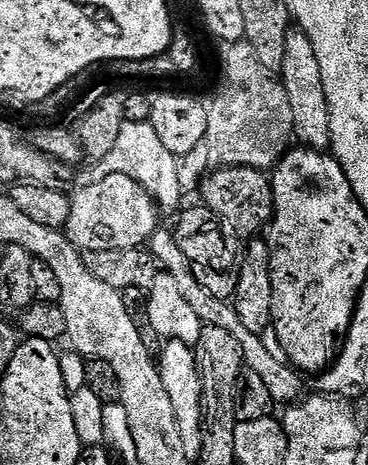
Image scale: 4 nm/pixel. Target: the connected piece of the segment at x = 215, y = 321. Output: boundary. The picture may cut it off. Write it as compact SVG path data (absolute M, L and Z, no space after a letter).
M167 226L160 227L158 232L153 233L149 241L149 251L164 269L167 267L168 270L171 271L170 277L179 284L181 290L184 292L185 298L188 299L190 306L193 306L193 310L200 316L204 325L227 328L231 331L233 336L241 342L244 365L246 365L250 371L260 375L261 380L265 382L265 386L269 386L269 394L271 395L272 401L279 402L279 400L287 400L286 402L295 402L304 395L304 377L300 375L286 359L280 358L278 355L275 357L274 354L263 345L263 342L265 342L263 336L258 336L249 330L245 330L245 326L241 326L241 322L237 318L234 307L232 307L226 299L207 292L205 286L203 286L201 282L197 280L194 273L191 272L191 263L189 262L187 253L181 250L177 236L174 236L174 234L167 229Z

